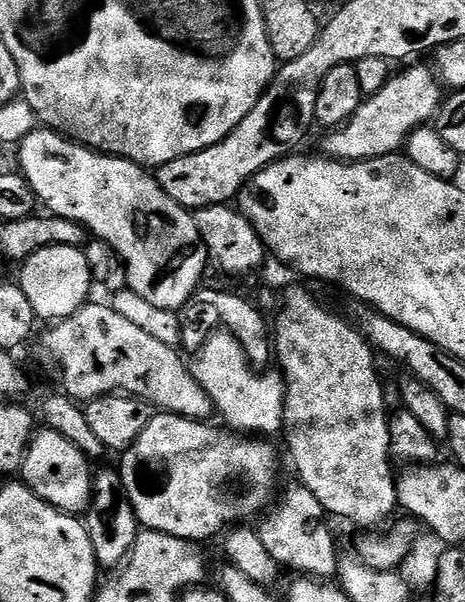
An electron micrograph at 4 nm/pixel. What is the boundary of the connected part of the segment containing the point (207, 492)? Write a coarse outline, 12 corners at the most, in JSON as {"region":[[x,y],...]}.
{"region":[[156,413],[121,452],[145,530],[203,541],[267,510],[261,438]]}

